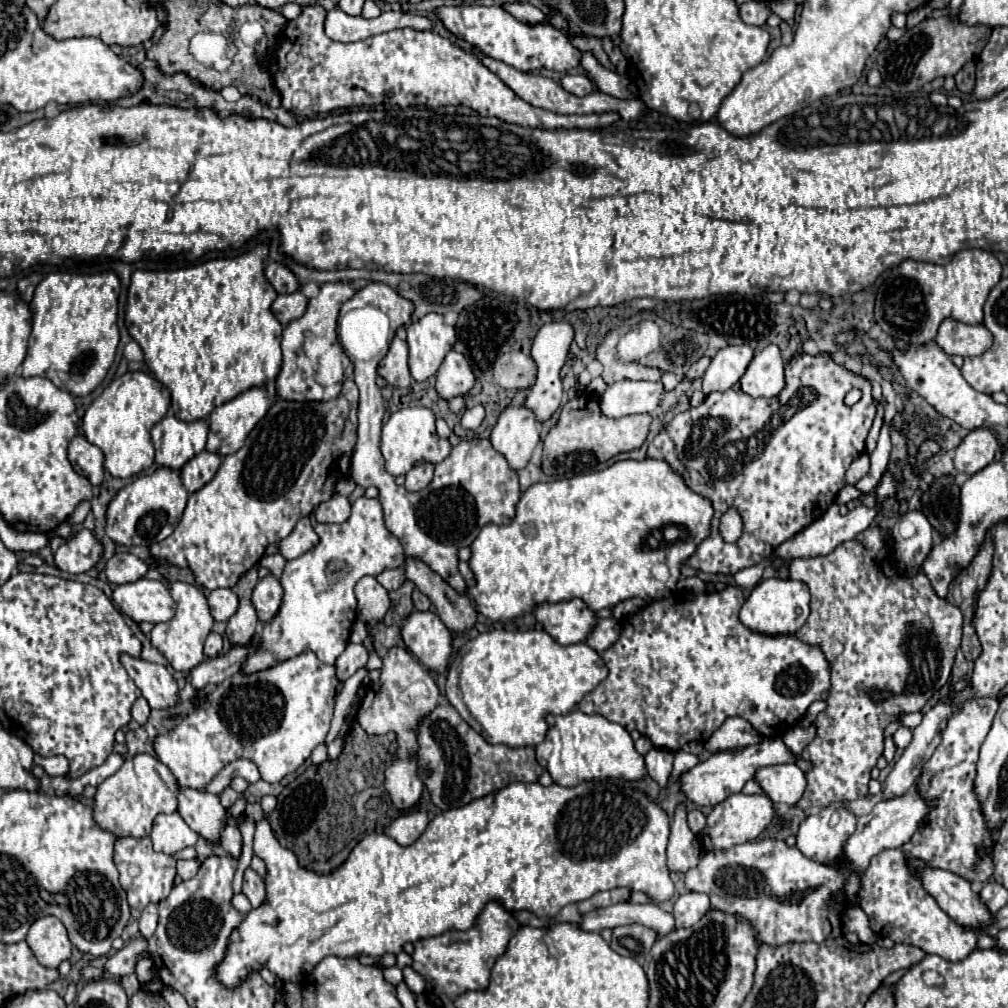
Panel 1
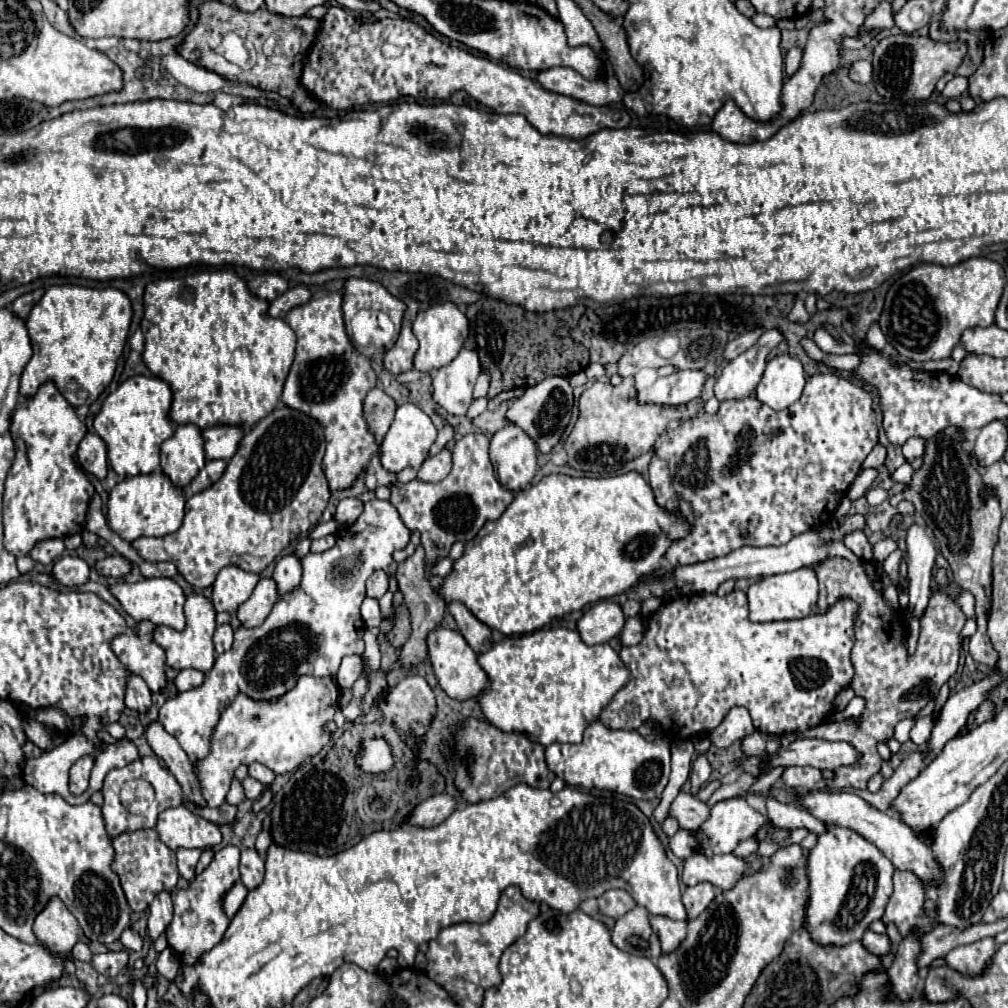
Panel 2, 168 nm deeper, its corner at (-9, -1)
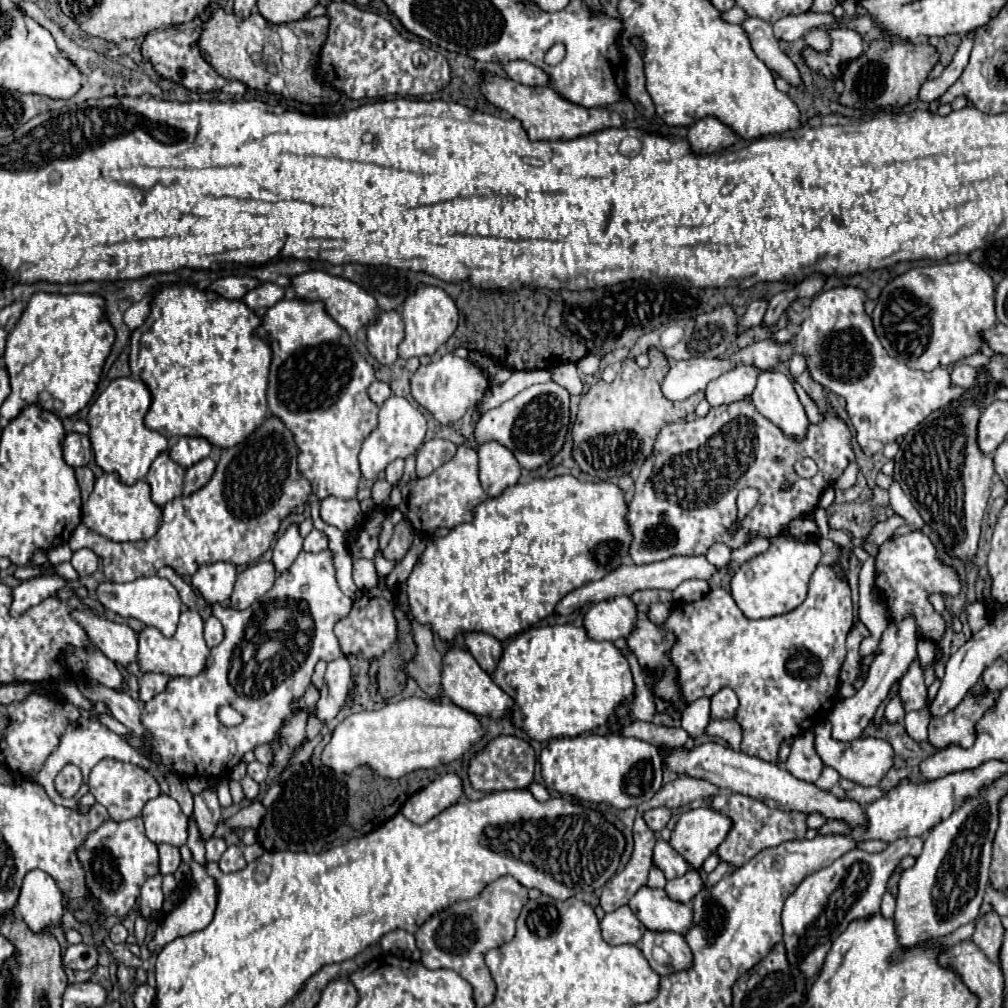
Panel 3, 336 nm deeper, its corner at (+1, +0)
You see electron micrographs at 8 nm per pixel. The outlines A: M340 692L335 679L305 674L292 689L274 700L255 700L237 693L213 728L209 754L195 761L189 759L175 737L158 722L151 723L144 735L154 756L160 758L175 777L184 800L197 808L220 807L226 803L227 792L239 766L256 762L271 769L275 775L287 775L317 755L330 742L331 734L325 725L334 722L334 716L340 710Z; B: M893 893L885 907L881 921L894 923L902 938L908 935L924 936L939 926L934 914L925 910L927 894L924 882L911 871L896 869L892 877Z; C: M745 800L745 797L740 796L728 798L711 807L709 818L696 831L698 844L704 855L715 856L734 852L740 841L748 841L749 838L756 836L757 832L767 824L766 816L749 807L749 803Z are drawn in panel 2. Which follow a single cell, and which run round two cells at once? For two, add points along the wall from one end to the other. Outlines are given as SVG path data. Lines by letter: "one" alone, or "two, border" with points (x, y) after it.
A: two, border (192, 761), (191, 764), (197, 777), (200, 793), (207, 805)
B: one
C: one

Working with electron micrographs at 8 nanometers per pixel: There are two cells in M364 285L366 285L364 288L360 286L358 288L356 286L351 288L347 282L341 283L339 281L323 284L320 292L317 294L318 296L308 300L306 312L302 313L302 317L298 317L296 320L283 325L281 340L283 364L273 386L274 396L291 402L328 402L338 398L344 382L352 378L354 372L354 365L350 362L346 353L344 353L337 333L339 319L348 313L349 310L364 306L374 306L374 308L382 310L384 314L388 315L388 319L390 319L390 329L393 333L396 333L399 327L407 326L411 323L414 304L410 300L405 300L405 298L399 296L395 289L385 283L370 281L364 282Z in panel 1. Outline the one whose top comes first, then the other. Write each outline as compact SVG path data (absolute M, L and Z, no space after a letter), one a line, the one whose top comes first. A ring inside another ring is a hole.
M334 281L323 284L318 296L308 300L306 312L302 313L302 317L283 325L281 340L283 364L273 386L274 396L291 402L328 402L338 398L344 382L352 378L354 372L354 365L344 353L339 342L337 333L340 319L339 310L341 310L342 304L350 300L350 297L354 296L356 292L356 286L351 288L347 282Z
M364 282L364 288L358 286L357 292L350 300L342 304L339 310L339 317L344 316L349 310L362 308L364 306L374 306L388 315L390 319L390 329L393 333L405 325L411 323L411 316L414 313L414 304L410 300L405 300L398 295L391 286L381 282Z

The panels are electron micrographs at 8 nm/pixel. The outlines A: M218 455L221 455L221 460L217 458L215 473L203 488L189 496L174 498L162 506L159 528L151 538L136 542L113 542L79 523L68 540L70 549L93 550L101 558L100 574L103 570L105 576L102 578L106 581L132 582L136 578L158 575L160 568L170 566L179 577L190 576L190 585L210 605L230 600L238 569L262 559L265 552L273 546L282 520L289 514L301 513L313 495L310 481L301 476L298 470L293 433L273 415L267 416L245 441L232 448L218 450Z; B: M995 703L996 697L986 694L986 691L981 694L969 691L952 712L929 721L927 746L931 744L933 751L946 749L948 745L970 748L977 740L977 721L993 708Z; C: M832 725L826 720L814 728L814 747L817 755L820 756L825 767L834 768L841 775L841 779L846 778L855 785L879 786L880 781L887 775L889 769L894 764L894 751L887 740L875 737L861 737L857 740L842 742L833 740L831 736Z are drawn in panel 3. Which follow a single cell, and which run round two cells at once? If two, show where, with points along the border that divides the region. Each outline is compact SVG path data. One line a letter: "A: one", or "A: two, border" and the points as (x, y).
A: two, border (238, 568), (228, 561), (213, 561), (211, 563), (203, 563), (190, 577)
B: one
C: one

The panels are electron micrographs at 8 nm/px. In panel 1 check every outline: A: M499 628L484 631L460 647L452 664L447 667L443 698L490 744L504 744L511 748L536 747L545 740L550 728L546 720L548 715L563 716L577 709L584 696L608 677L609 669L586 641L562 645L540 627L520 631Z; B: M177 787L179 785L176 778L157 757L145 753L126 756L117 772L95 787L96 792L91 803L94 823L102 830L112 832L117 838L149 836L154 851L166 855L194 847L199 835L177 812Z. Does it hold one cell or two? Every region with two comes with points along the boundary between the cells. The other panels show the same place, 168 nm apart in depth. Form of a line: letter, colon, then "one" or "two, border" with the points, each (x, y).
A: one
B: two, border (176, 811), (159, 813), (152, 820), (149, 835)

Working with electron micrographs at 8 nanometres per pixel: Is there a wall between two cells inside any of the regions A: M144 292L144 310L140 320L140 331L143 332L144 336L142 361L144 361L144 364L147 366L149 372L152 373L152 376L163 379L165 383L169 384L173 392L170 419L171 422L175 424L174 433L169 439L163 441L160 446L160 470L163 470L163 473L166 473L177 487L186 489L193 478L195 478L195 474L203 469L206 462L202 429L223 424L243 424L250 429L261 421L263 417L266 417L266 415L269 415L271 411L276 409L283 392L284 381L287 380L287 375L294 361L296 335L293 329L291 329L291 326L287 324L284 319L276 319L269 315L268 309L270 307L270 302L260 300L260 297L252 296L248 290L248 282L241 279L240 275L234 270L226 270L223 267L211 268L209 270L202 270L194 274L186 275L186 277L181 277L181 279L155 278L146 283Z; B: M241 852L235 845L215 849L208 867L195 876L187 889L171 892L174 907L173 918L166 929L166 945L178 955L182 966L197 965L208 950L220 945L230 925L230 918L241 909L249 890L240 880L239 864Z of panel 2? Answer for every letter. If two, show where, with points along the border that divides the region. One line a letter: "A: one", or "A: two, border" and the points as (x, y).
A: two, border (175, 425), (192, 423), (201, 430)
B: two, border (239, 879), (224, 895), (222, 902), (222, 909), (230, 917)

